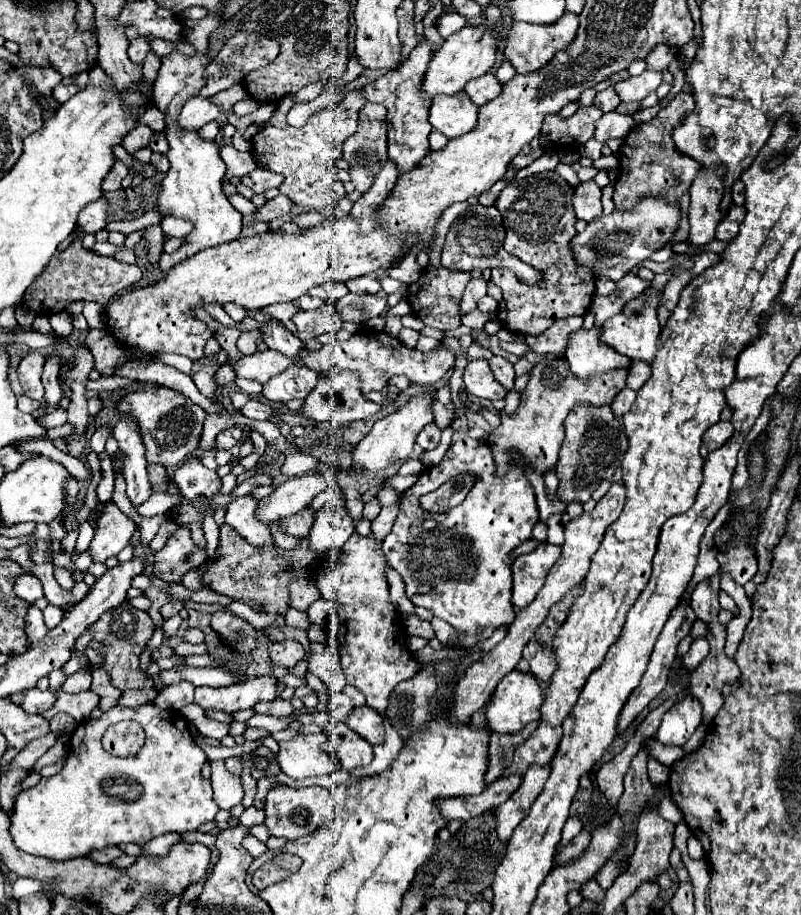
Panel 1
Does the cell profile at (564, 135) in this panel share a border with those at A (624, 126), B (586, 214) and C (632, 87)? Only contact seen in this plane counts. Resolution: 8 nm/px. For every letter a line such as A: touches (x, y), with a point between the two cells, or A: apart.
A: touches (596, 123)
B: apart
C: apart

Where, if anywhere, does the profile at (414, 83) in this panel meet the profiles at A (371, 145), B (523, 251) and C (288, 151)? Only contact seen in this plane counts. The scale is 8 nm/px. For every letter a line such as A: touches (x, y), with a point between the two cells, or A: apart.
A: touches (385, 121)
B: apart
C: touches (362, 94)

